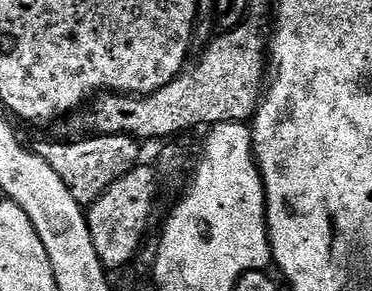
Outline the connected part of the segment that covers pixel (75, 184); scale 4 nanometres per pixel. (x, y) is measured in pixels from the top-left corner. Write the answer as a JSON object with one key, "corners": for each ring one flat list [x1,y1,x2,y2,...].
{"corners":[[90,135,90,140,77,140,74,144,41,144,35,151,63,178,75,202,83,206,94,204,119,178,138,167,142,145,131,136]]}

